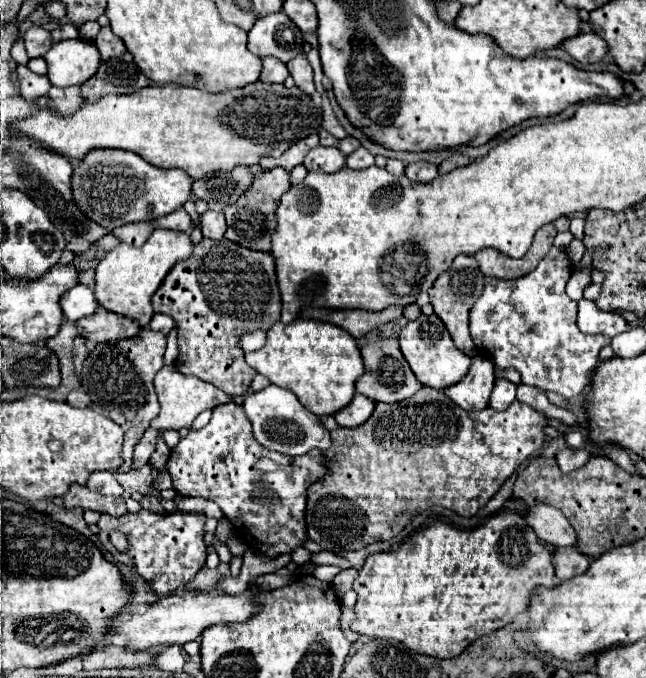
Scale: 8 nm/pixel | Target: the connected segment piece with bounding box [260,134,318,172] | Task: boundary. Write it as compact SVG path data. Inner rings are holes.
M310 134L308 138L304 138L304 140L296 142L294 146L290 146L280 158L262 158L262 160L260 160L260 166L262 166L264 170L270 170L270 168L274 168L274 166L282 166L282 168L286 168L286 170L290 172L294 166L302 164L304 156L306 156L312 148L316 148L316 146L318 146L318 134Z

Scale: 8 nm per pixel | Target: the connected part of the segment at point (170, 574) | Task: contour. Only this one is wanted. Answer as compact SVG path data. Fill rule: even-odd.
M140 510L136 514L126 514L120 518L114 516L100 516L98 528L100 528L100 542L104 548L122 564L130 566L132 572L136 572L142 578L148 578L148 586L154 594L166 596L174 590L186 586L204 566L206 566L206 544L204 544L204 514L156 514L150 510ZM110 530L120 530L126 534L130 542L130 550L120 554L108 540Z

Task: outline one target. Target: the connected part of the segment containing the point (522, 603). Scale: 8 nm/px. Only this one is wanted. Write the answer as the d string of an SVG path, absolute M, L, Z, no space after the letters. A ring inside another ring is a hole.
M500 512L472 530L462 530L436 520L412 534L398 550L378 552L366 558L352 586L358 594L352 630L372 638L398 640L418 654L454 658L472 640L508 626L516 614L524 612L536 586L554 586L552 554L538 542L534 528L520 514Z

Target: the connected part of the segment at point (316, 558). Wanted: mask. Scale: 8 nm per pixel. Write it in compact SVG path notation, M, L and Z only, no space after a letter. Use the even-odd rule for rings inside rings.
M314 552L312 554L312 558L310 558L314 564L336 564L336 566L340 566L340 568L350 568L350 564L344 560L344 558L340 558L340 556L336 556L336 554L330 554L330 552Z

